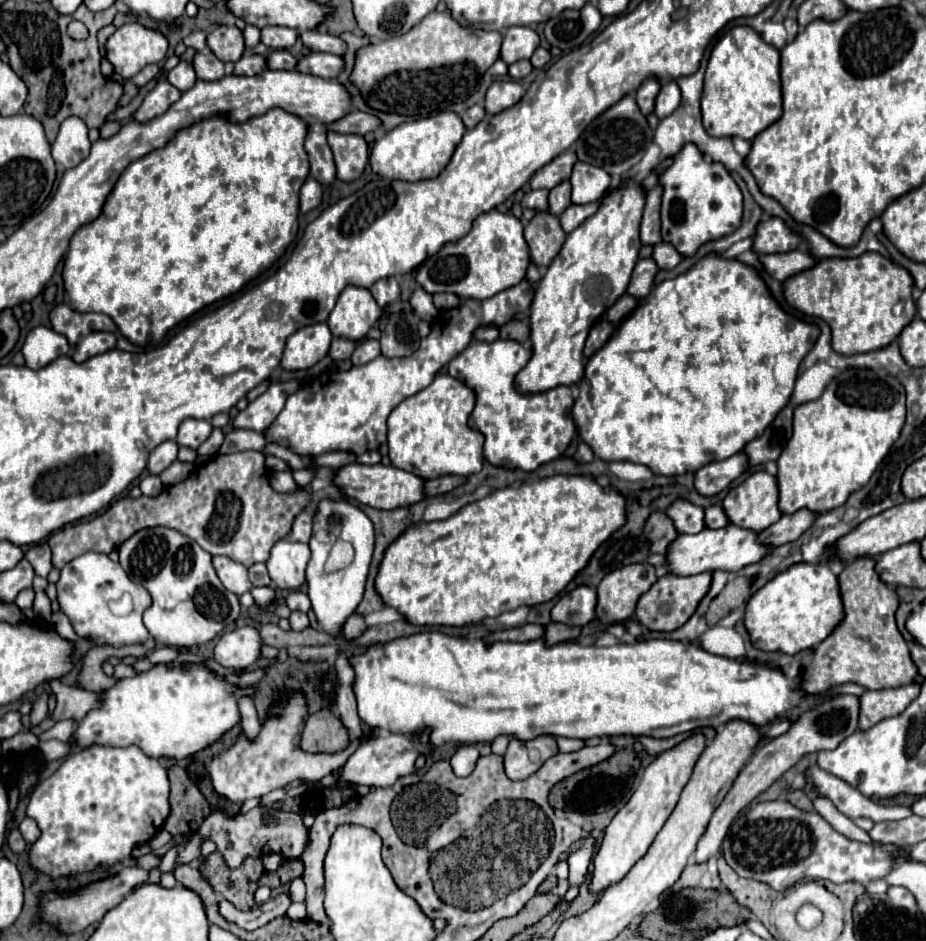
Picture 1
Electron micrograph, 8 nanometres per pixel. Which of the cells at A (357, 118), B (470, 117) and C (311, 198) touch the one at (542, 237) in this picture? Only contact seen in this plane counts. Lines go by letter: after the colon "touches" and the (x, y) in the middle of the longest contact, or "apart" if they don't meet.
A: apart
B: apart
C: apart

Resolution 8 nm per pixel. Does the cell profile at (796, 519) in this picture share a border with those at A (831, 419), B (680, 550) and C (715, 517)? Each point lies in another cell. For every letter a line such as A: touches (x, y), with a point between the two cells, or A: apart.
A: touches (799, 509)
B: touches (761, 543)
C: apart

